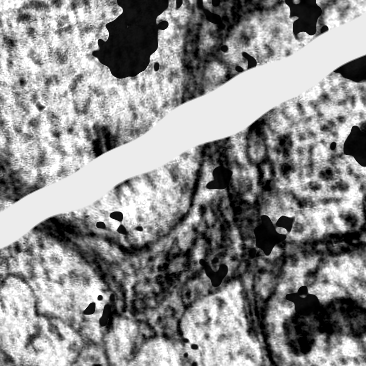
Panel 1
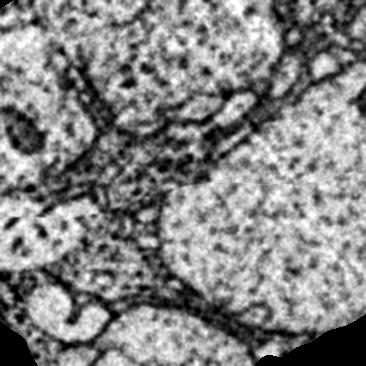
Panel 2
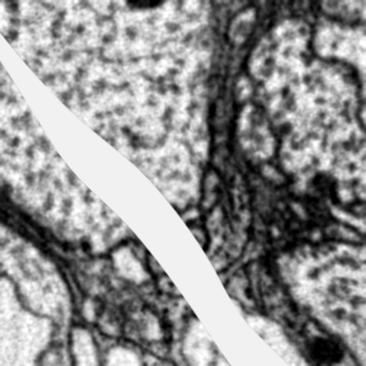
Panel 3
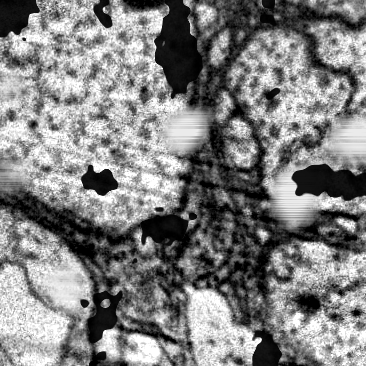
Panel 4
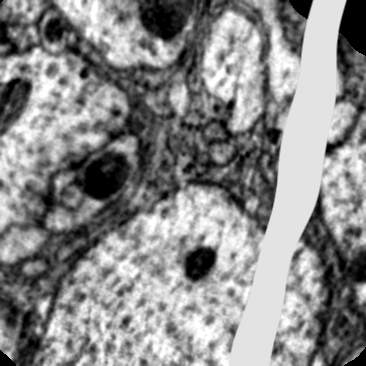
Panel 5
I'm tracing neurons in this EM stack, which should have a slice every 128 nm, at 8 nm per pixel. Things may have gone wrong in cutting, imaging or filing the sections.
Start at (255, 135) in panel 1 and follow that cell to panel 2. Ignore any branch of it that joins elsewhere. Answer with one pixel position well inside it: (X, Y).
(198, 107)

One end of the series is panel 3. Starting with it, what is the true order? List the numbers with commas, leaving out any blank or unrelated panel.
3, 4, 2, 1, 5

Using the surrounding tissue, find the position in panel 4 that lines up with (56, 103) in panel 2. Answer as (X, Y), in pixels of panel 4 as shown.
(324, 258)

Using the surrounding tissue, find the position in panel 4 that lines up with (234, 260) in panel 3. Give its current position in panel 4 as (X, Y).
(218, 271)

